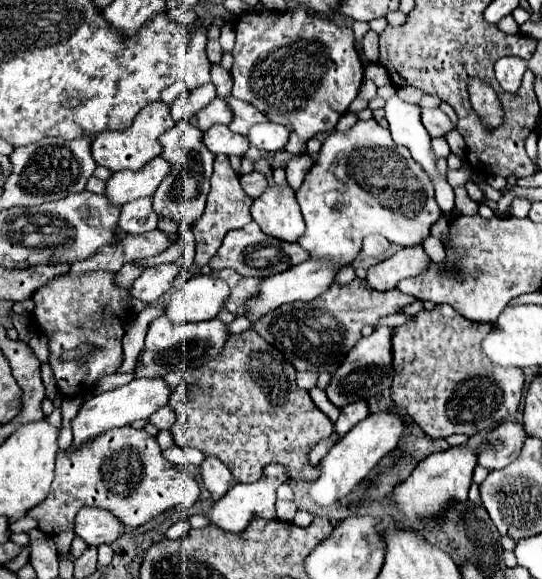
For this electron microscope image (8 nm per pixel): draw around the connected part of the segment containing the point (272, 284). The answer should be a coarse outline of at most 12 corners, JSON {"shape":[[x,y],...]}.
{"shape":[[307,259],[267,277],[245,303],[245,317],[283,303],[311,301],[333,283],[339,267]]}

